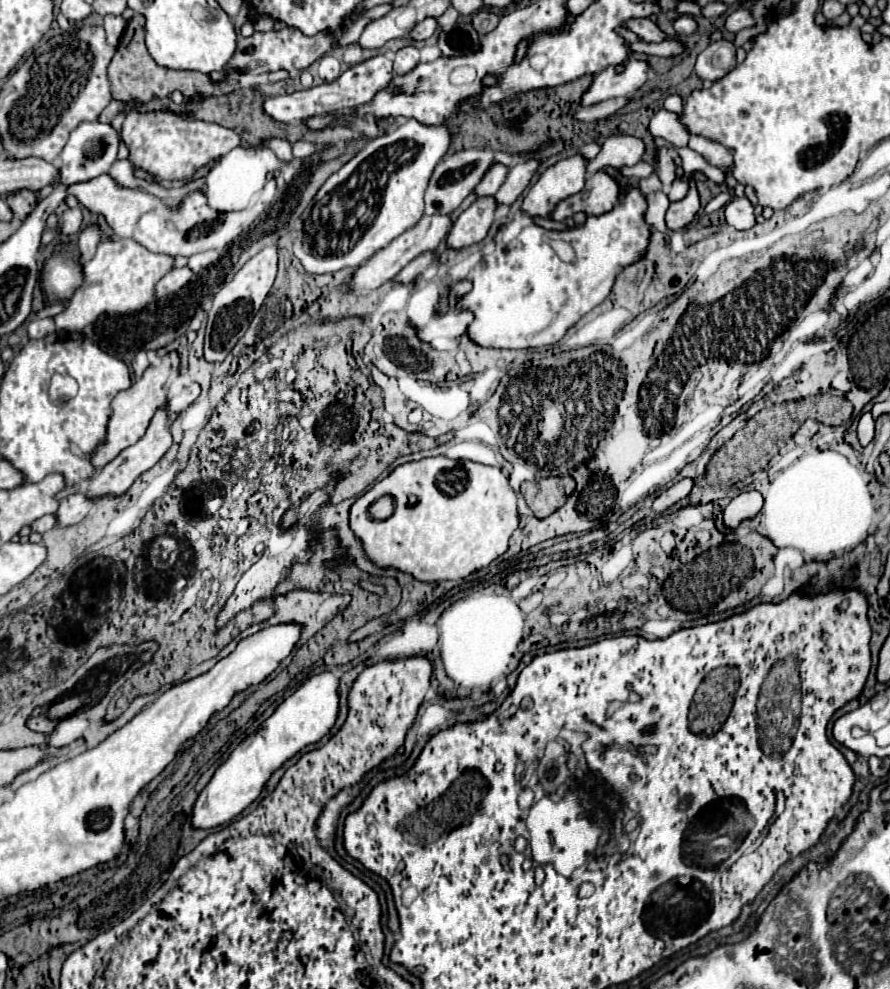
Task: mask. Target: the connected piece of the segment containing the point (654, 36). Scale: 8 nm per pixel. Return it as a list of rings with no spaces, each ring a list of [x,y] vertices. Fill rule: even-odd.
[[[642,17],[642,19],[626,19],[622,21],[622,27],[630,29],[632,33],[638,35],[640,41],[648,41],[648,43],[660,43],[666,33],[662,33],[654,21],[650,21],[648,17]]]

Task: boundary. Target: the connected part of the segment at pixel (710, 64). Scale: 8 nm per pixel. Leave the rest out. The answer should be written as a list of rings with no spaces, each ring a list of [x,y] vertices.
[[[730,41],[710,43],[696,61],[696,75],[700,79],[718,81],[736,67],[736,47]]]

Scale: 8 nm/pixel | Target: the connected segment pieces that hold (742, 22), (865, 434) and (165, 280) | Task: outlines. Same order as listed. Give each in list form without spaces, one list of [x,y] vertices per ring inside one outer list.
[[[738,9],[736,13],[730,13],[726,19],[726,27],[752,27],[756,21],[752,19],[748,9]]]
[[[864,413],[860,417],[860,423],[858,423],[858,439],[860,439],[860,445],[866,447],[872,439],[874,439],[874,419],[870,413]]]
[[[186,265],[174,267],[170,273],[166,273],[162,277],[162,281],[158,281],[158,285],[154,289],[154,299],[162,299],[162,297],[182,289],[190,281],[190,277],[192,277],[192,271]]]

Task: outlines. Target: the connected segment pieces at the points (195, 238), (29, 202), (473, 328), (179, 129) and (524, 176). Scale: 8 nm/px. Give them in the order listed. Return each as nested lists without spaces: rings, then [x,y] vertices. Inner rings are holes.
[[[100,175],[94,177],[86,183],[76,183],[68,189],[68,193],[76,195],[78,201],[90,209],[92,213],[100,213],[106,217],[106,223],[114,229],[118,237],[128,237],[138,241],[140,245],[148,247],[154,253],[164,253],[170,257],[182,255],[190,257],[194,253],[202,253],[206,249],[224,249],[228,243],[232,243],[244,229],[248,229],[256,217],[270,205],[276,193],[276,181],[270,179],[264,189],[260,199],[242,211],[234,213],[218,213],[206,203],[206,195],[202,191],[186,193],[180,201],[180,205],[168,205],[162,199],[148,195],[144,191],[134,191],[120,187],[112,177]]]
[[[20,189],[20,191],[16,191],[14,195],[10,193],[8,197],[6,197],[6,201],[8,201],[8,205],[12,207],[12,213],[14,213],[14,219],[16,221],[20,221],[20,225],[22,225],[22,219],[26,219],[32,211],[34,211],[34,207],[36,207],[36,203],[38,203],[38,191],[28,191],[28,189]]]
[[[626,187],[624,197],[612,211],[588,215],[582,225],[572,229],[546,231],[530,225],[508,245],[500,241],[498,229],[494,235],[496,249],[484,255],[464,277],[472,281],[472,289],[456,303],[456,309],[474,313],[466,335],[488,349],[528,349],[558,343],[582,315],[610,295],[624,267],[644,259],[654,229],[644,221],[646,207],[648,201],[640,187]],[[550,239],[568,241],[576,253],[574,263],[564,263],[550,247]]]
[[[132,111],[122,125],[122,139],[130,151],[128,159],[136,169],[168,181],[188,181],[198,169],[240,145],[240,135],[234,129],[196,121],[188,113],[176,111]]]
[[[534,159],[510,167],[510,173],[508,173],[504,185],[502,185],[502,187],[498,189],[498,193],[494,195],[496,205],[498,205],[498,207],[500,207],[500,205],[512,205],[512,203],[524,193],[524,189],[528,187],[528,183],[530,183],[536,167],[538,167],[538,163],[536,163]]]

